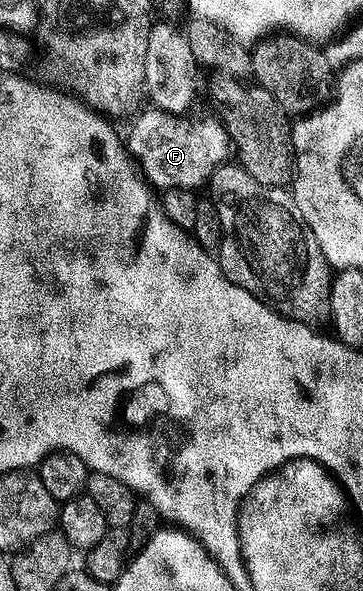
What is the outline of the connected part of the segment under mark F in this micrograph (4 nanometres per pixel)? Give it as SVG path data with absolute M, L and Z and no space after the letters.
M149 109L133 119L135 122L128 137L128 149L151 187L159 191L205 187L214 175L214 170L232 154L232 143L221 121L214 116L189 118L190 114L186 112Z

